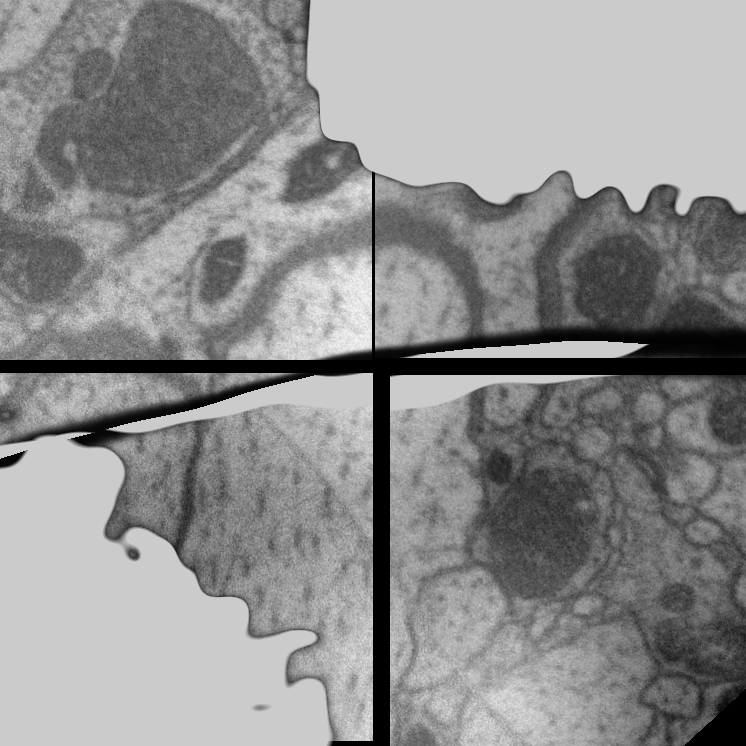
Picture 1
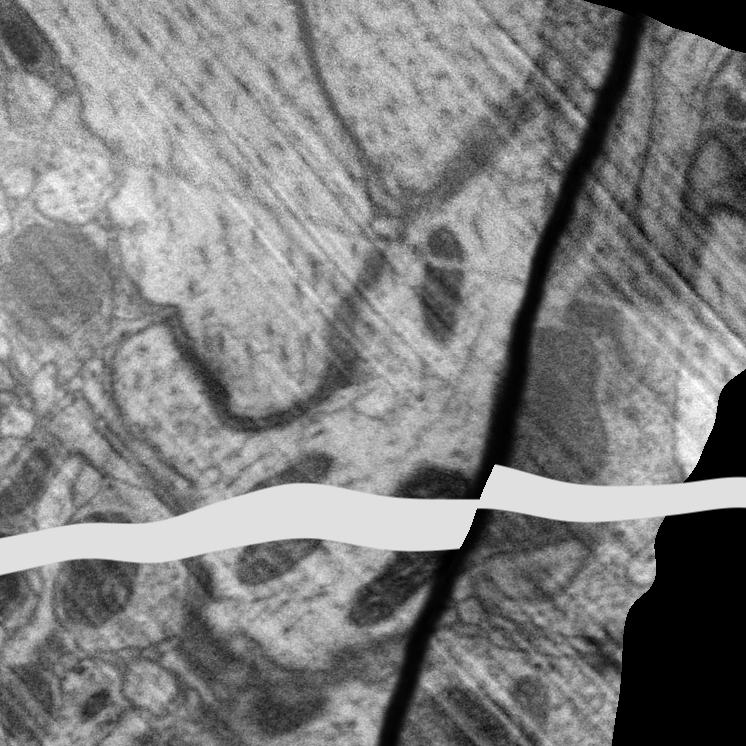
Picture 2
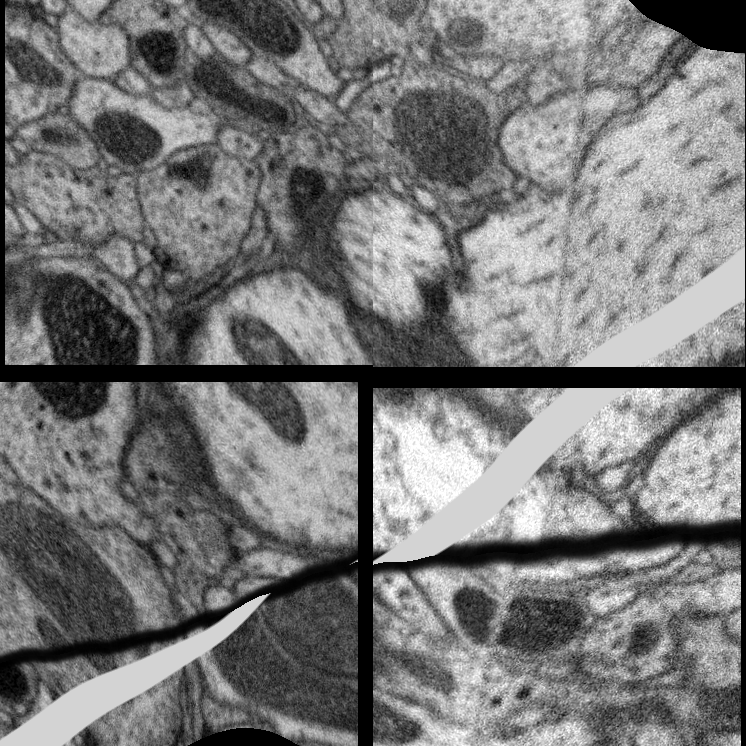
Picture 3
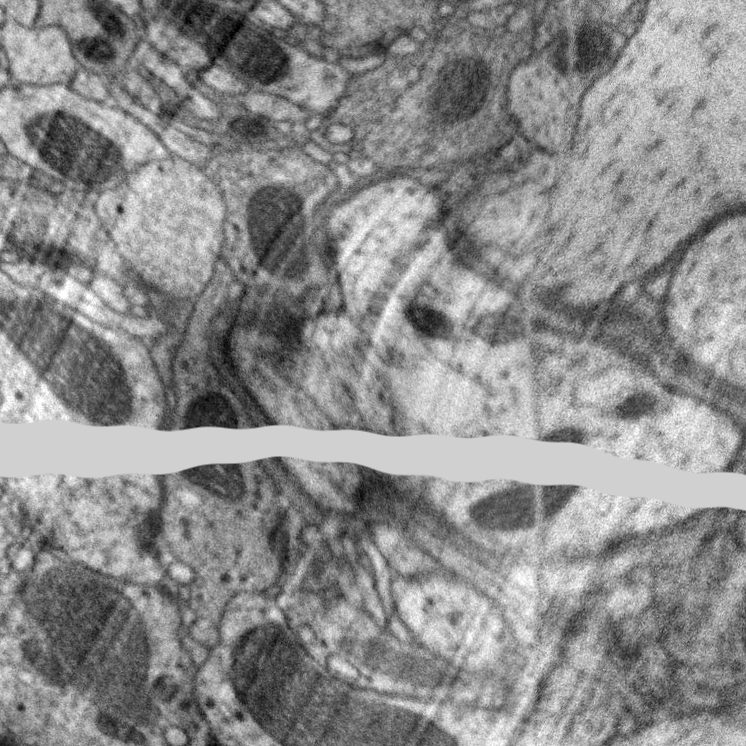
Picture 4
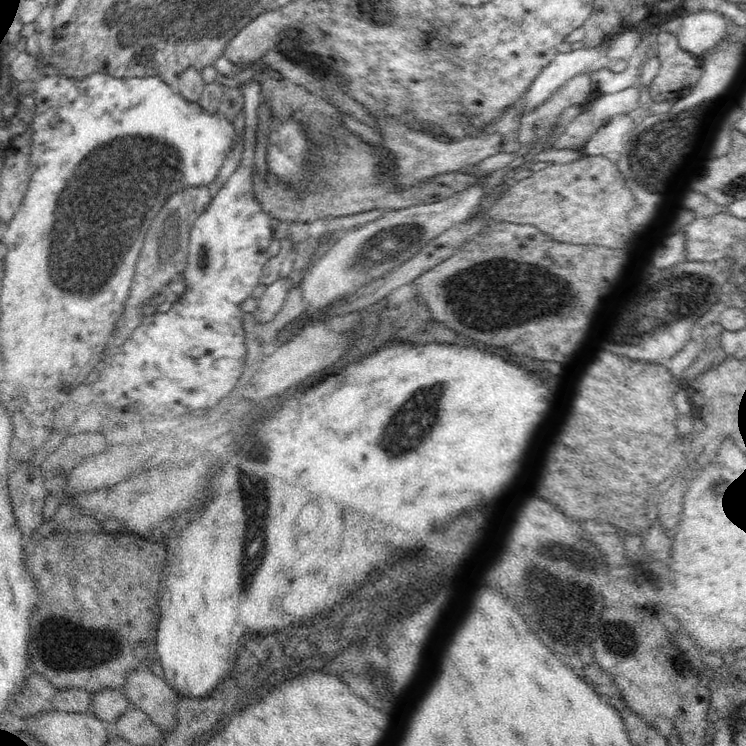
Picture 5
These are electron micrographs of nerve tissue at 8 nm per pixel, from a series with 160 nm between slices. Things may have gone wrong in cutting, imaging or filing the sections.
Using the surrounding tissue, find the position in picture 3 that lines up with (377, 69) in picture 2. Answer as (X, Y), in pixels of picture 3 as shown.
(710, 491)

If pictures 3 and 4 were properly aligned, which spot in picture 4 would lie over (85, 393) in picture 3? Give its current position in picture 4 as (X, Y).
(116, 410)

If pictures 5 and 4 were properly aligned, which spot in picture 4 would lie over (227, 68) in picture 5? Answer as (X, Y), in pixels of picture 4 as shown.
(162, 590)

